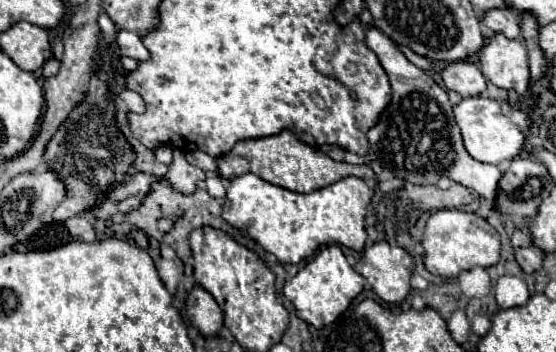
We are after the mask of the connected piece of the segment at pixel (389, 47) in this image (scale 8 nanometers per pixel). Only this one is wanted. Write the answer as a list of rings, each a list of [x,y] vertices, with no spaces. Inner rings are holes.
[[[378,27],[366,29],[366,45],[378,55],[382,67],[386,69],[392,85],[392,103],[380,115],[380,121],[368,131],[370,151],[378,155],[378,161],[396,173],[396,177],[414,183],[414,185],[436,185],[440,177],[448,177],[456,183],[462,183],[480,197],[496,203],[498,181],[502,179],[502,171],[496,165],[480,163],[472,159],[462,143],[460,127],[454,121],[452,103],[448,101],[448,93],[428,77],[422,69],[406,59],[406,55],[398,49],[398,45],[382,33]],[[426,79],[432,83],[422,83]],[[418,85],[426,91],[418,91]]]

